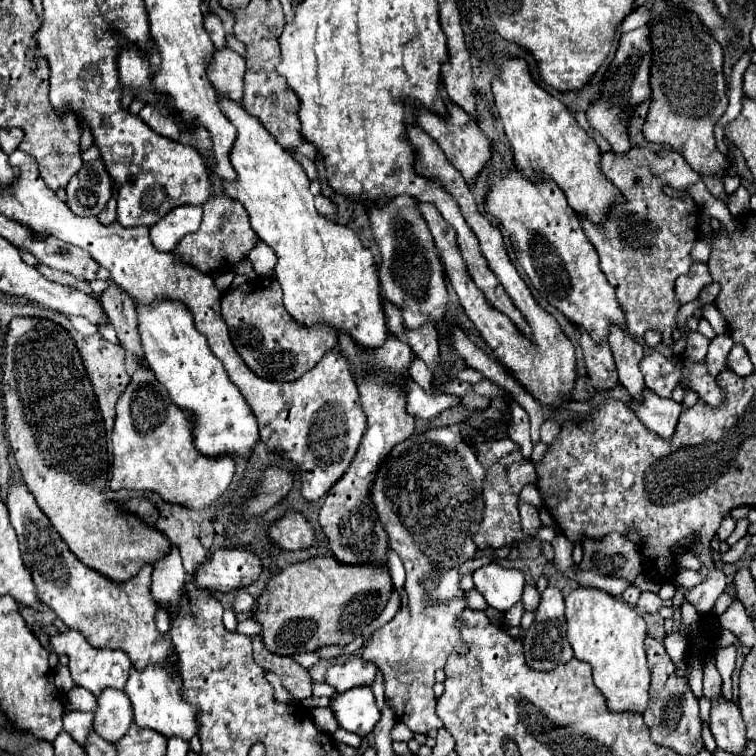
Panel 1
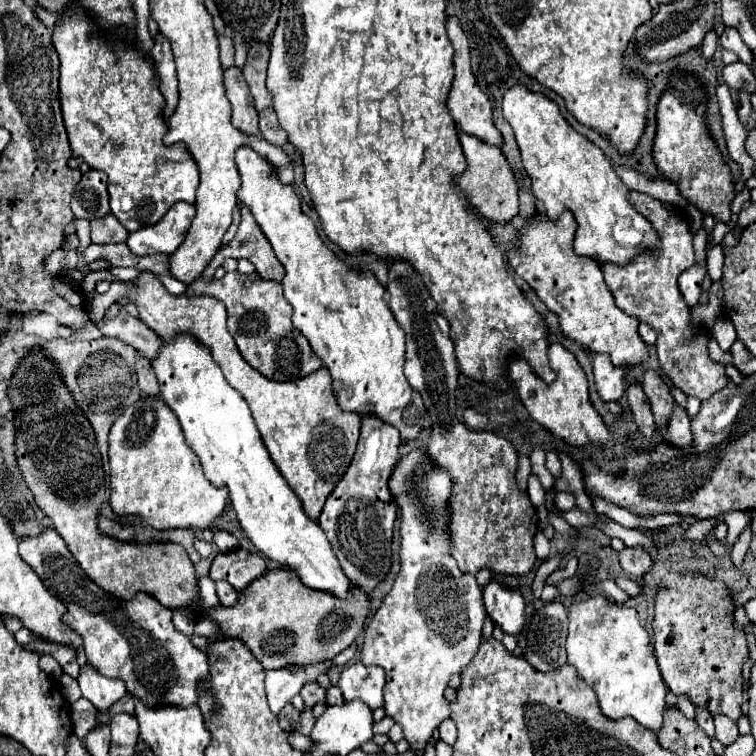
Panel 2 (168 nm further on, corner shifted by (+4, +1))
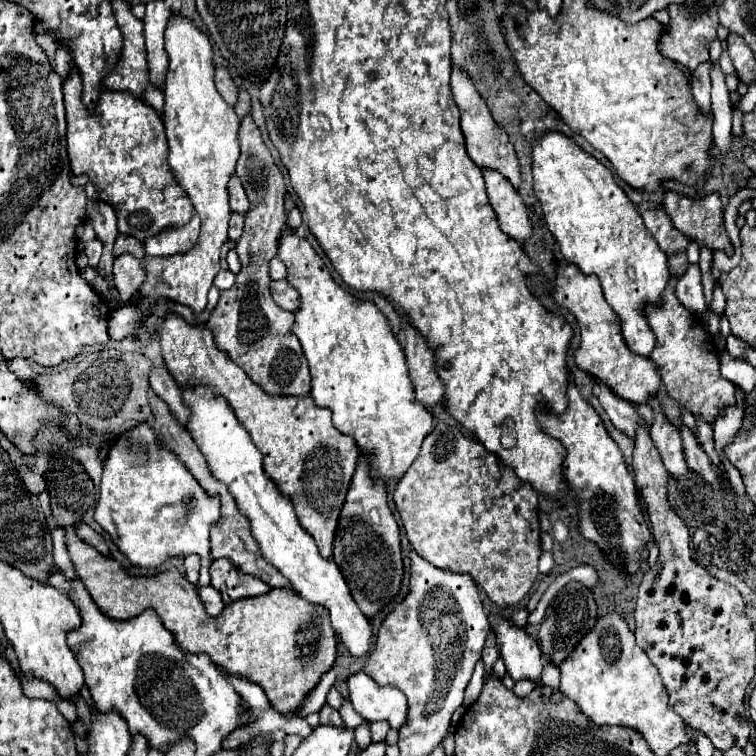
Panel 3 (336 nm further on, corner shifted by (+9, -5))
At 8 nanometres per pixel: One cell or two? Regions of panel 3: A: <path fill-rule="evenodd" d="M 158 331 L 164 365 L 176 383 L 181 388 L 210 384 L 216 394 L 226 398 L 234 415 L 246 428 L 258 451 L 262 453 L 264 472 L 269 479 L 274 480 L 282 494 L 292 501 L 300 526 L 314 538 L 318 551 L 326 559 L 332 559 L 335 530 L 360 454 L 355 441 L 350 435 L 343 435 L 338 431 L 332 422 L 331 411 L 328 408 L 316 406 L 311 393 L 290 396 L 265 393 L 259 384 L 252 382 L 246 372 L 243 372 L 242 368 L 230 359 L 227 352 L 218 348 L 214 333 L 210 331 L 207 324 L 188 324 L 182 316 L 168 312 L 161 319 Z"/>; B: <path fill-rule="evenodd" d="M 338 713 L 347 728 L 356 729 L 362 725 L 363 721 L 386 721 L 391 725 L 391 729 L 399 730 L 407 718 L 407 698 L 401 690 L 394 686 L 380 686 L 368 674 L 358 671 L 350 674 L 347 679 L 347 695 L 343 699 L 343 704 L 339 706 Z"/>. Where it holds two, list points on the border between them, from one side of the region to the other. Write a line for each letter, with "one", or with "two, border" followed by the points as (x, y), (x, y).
A: one
B: two, border (345, 697), (353, 709), (363, 720)

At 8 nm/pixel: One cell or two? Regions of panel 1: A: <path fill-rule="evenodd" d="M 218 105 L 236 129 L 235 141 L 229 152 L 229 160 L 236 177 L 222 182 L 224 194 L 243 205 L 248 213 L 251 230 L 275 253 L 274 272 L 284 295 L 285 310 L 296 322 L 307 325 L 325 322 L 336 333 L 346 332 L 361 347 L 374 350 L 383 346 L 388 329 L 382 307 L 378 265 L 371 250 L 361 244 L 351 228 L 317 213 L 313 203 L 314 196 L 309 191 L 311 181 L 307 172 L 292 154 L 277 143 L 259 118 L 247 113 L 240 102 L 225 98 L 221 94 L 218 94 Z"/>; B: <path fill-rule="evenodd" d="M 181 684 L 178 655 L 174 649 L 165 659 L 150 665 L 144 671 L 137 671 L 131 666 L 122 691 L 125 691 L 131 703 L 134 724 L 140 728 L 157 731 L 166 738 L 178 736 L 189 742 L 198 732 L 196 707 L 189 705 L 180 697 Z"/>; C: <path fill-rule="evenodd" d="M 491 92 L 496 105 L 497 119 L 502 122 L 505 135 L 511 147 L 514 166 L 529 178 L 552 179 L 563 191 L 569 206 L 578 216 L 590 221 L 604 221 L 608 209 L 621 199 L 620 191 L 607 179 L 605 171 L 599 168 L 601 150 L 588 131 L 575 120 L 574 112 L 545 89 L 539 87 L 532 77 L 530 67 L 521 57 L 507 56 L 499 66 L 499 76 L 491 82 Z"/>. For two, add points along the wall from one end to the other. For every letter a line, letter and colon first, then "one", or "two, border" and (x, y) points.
A: one
B: one
C: one

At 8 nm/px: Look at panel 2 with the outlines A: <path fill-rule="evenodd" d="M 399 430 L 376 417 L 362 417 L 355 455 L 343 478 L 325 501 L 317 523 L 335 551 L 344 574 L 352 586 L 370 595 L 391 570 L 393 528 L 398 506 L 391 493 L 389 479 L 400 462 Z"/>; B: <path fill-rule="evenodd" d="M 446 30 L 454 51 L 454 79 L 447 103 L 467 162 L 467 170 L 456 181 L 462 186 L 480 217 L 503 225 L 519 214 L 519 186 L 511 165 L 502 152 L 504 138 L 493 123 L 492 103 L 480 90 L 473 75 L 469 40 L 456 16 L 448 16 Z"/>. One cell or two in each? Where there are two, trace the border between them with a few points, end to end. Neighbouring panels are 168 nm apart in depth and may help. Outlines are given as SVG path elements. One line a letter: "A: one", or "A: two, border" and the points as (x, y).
A: one
B: two, border (458, 131), (461, 130), (501, 149)

